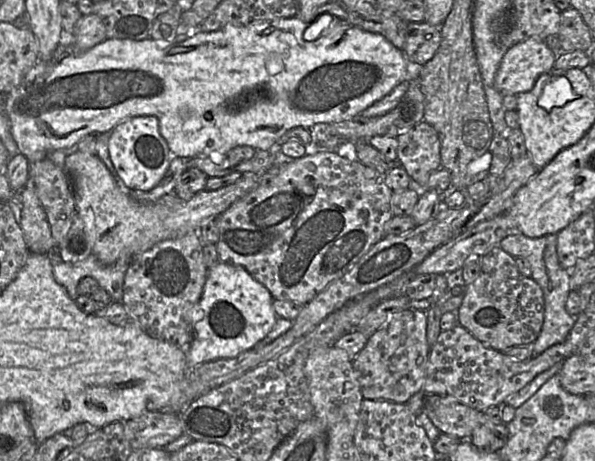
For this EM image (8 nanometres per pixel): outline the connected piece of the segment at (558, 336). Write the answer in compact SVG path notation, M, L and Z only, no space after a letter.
M513 234L505 237L500 247L514 258L522 257L531 265L531 278L541 287L545 301L544 323L536 341L531 345L534 356L566 340L575 324L575 317L566 310L566 300L571 291L570 271L563 268L557 255L557 234L530 238L524 234Z

